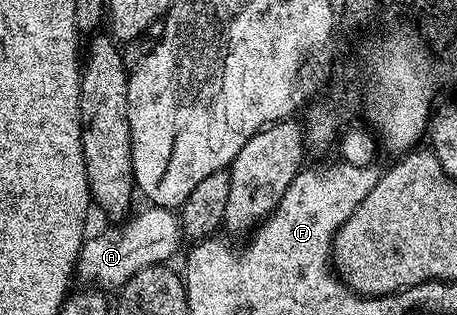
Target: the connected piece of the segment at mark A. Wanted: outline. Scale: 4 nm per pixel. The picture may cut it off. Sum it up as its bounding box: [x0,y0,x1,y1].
[77,206,185,290]

